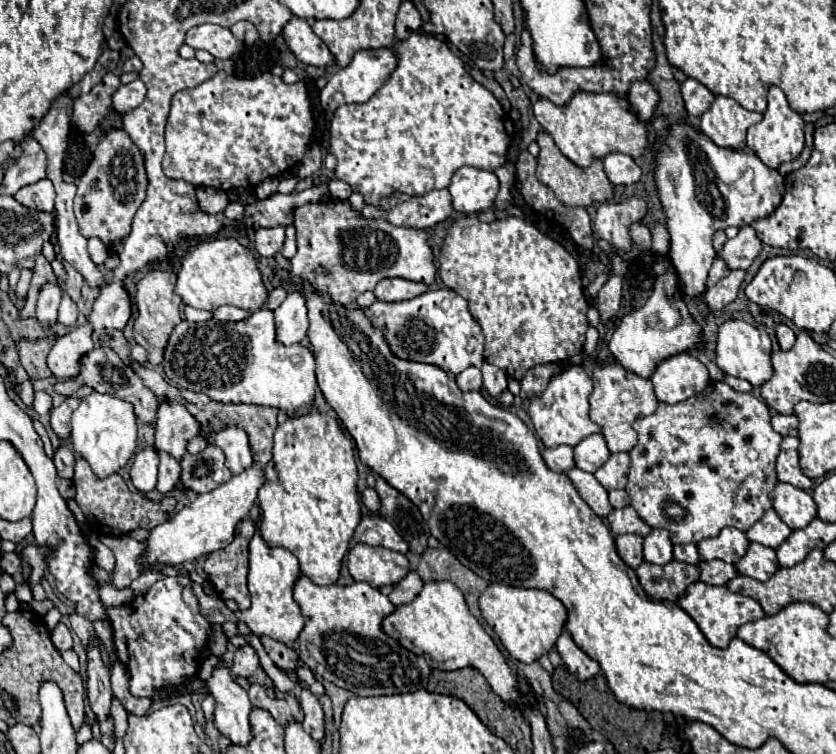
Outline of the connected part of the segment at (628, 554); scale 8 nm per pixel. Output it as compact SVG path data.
M618 535L616 537L618 555L632 569L636 569L644 561L644 557L642 557L642 543L644 543L644 539L640 535Z

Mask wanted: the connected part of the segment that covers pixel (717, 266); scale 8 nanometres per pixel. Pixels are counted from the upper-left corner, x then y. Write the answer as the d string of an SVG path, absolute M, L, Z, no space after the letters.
M716 257L714 259L714 263L712 263L712 269L710 269L710 275L708 275L708 281L706 281L706 285L708 287L714 287L722 277L726 277L730 273L730 269L728 269L728 265L724 263L724 259L722 257Z

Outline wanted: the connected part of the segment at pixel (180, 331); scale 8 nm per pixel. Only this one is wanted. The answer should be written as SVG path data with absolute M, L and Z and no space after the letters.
M258 309L250 313L244 321L238 323L222 323L216 319L208 319L202 323L188 323L186 319L174 327L166 353L164 353L164 371L168 379L180 387L194 393L204 393L220 403L254 403L264 407L274 407L294 417L302 407L312 407L314 395L318 391L316 375L314 375L314 355L302 343L282 345L276 341L274 315L270 309Z

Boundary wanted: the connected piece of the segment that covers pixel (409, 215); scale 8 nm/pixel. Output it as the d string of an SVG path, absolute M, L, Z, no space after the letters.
M448 189L430 191L424 197L406 197L386 211L386 221L398 227L428 229L454 213Z

